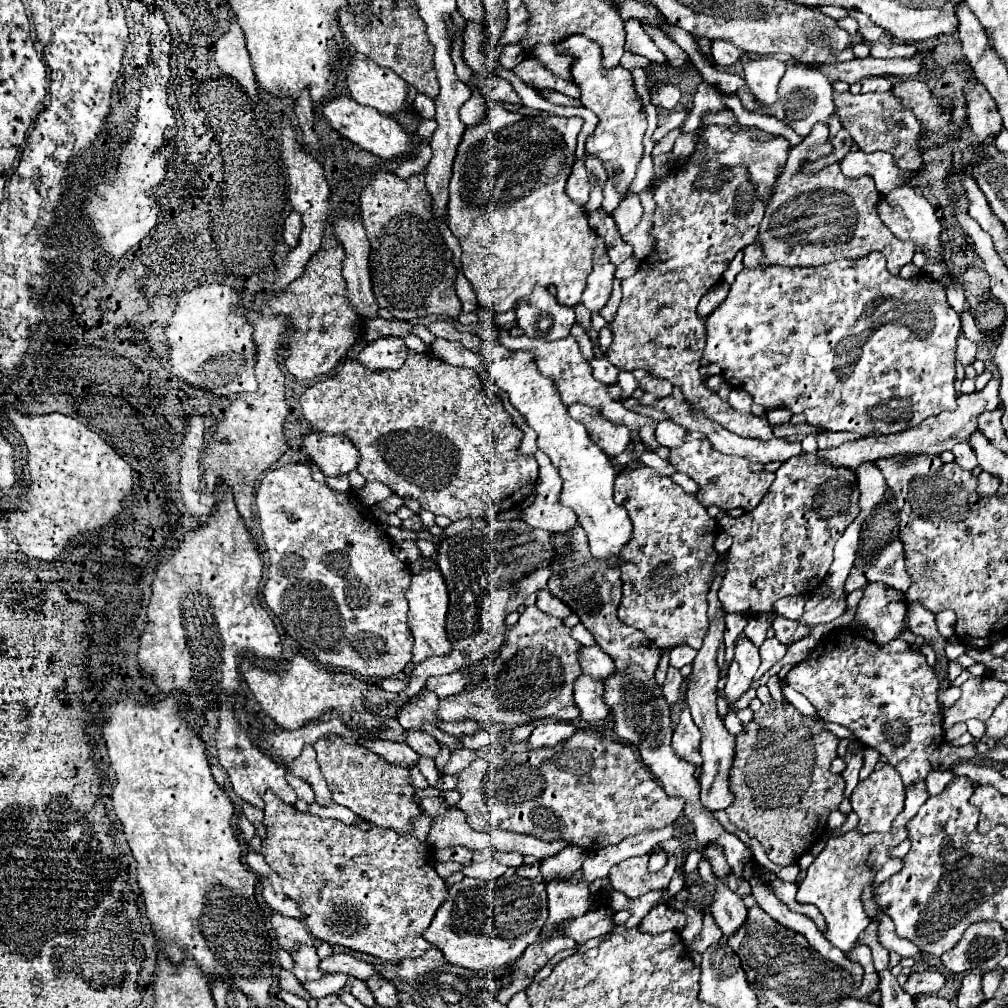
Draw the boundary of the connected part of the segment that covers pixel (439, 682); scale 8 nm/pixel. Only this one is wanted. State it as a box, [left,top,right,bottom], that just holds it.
[424,668,470,698]

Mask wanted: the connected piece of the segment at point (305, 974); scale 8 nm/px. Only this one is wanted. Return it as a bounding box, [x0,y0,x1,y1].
[290,946,324,982]

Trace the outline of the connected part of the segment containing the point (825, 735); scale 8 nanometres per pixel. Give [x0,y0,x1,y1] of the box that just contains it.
[726,700,844,864]

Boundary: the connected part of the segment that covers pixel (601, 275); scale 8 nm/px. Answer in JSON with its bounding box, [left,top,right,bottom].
[582,238,616,312]

